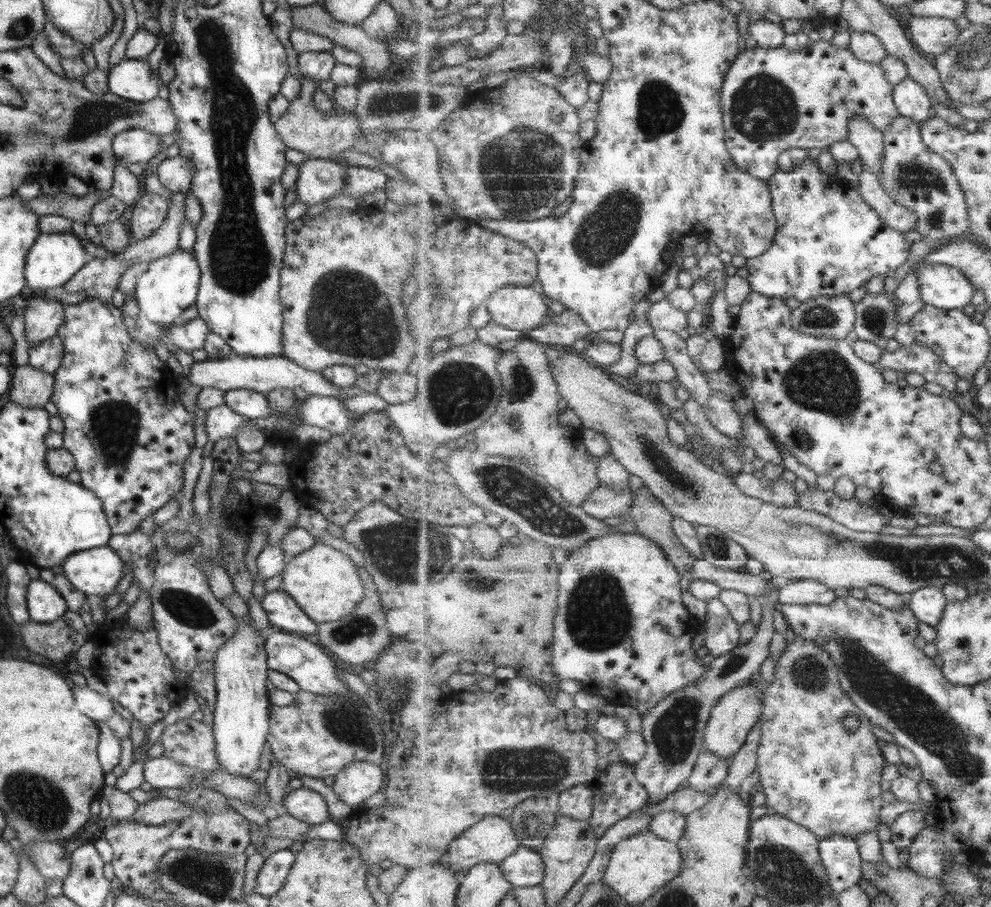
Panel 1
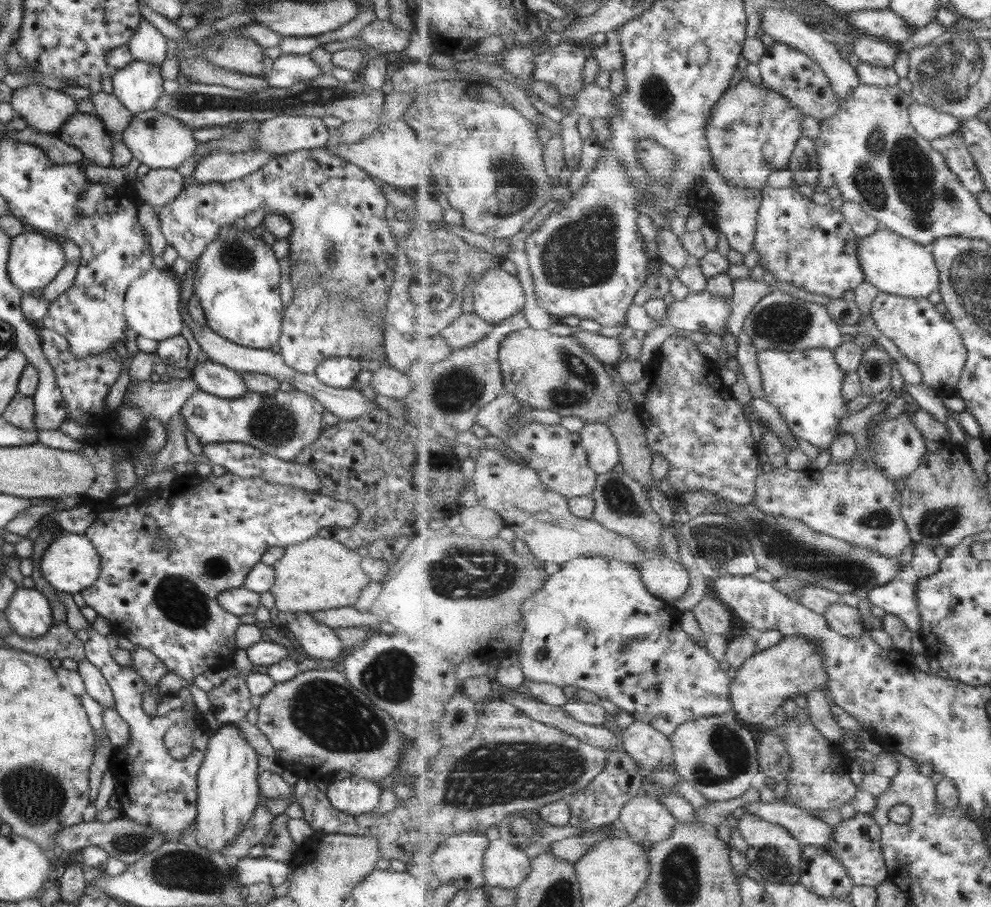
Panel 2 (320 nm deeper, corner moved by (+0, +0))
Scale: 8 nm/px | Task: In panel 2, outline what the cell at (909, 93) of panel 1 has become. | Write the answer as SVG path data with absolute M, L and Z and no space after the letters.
M913 101L909 107L909 114L916 132L927 141L947 137L960 131L958 119L951 114L940 112L935 107Z

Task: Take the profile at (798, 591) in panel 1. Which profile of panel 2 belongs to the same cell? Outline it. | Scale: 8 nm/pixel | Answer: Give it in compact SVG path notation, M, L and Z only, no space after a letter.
M836 602L829 610L825 611L825 619L829 627L843 636L861 636L865 634L863 618L859 608L848 606L843 602Z

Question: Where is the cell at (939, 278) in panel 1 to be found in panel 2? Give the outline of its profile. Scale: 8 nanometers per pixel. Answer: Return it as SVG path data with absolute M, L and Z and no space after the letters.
M882 227L873 234L858 240L858 255L862 269L865 271L866 281L874 284L884 293L896 294L909 298L927 298L931 292L940 290L940 270L936 265L936 258L929 247L909 240L897 231Z

